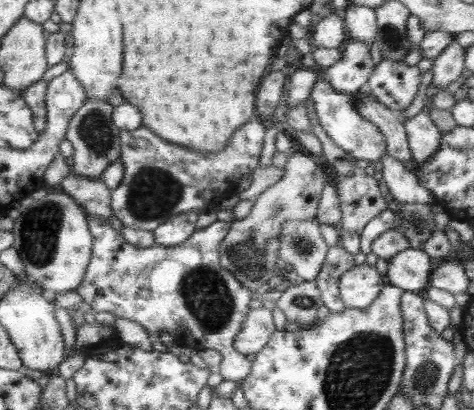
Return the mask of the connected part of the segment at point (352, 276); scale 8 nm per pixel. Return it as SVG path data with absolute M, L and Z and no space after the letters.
M367 263L354 265L341 279L340 288L348 307L365 309L383 290L383 277L375 271L375 266Z

